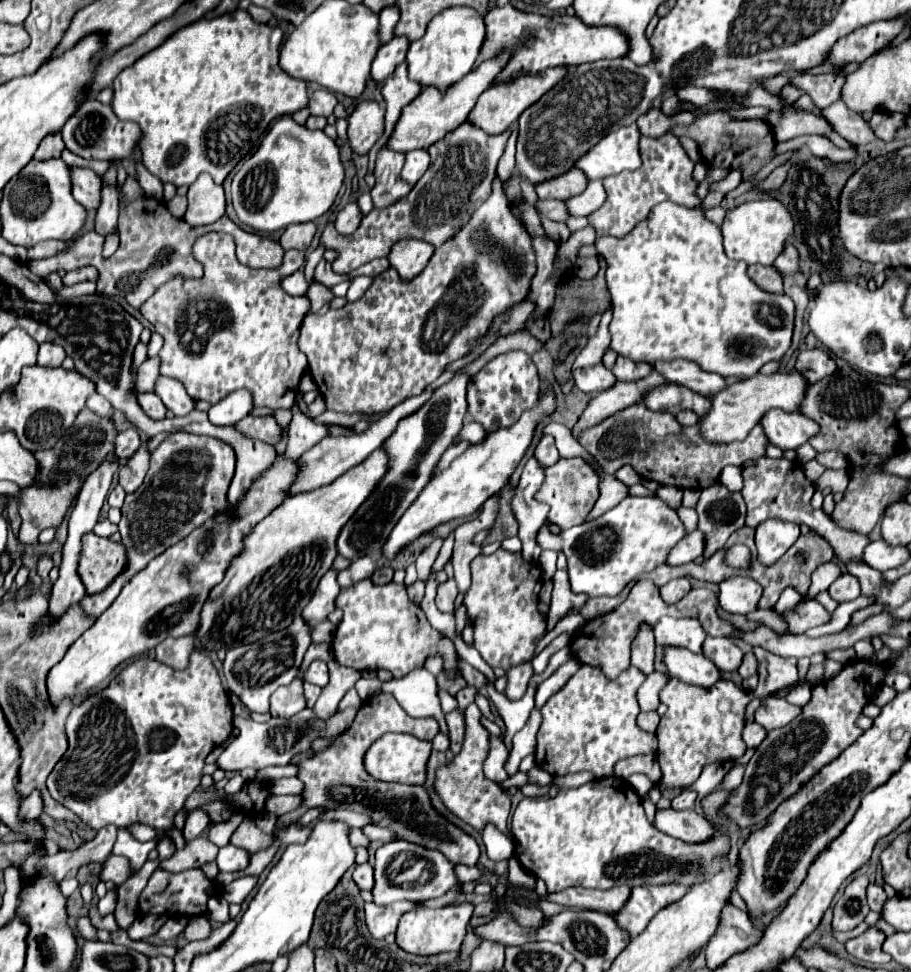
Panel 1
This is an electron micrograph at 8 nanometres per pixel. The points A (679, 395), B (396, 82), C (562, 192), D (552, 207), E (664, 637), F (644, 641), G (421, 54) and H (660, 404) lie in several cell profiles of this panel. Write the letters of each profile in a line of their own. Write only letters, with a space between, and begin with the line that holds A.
A H
B
C
D
E
F
G

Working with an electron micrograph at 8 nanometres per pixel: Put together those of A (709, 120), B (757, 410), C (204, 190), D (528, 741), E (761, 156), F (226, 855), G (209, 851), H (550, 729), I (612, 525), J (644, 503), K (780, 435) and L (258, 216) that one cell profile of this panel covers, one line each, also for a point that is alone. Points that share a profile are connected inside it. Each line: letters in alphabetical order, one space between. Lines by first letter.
A E
B
C
D
F
G
H
I J
K
L

